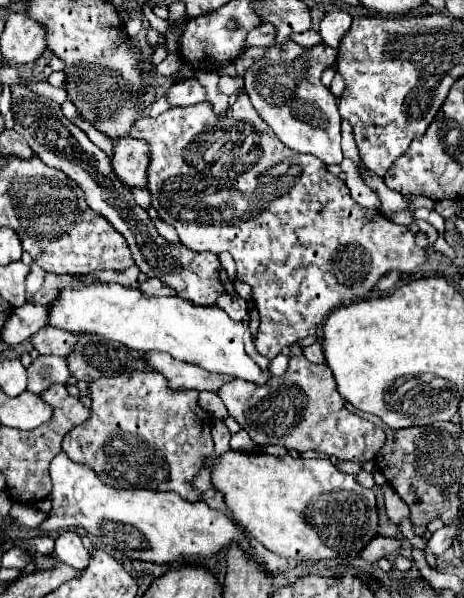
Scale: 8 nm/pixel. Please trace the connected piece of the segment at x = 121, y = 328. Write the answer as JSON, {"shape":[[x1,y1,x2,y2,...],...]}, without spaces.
{"shape":[[101,282,81,286,79,290,65,288,49,308,49,324,69,330,71,334,93,332,137,352,167,352,175,360,191,362,231,378,249,380,257,386,263,386,269,380,269,374,265,374,243,350,245,326,231,320,221,308,193,306,177,296,145,296,137,288]]}

